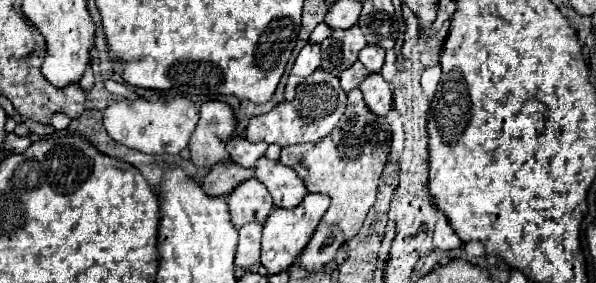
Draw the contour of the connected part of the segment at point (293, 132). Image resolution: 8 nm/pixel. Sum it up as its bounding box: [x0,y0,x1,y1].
[246,68,346,148]

